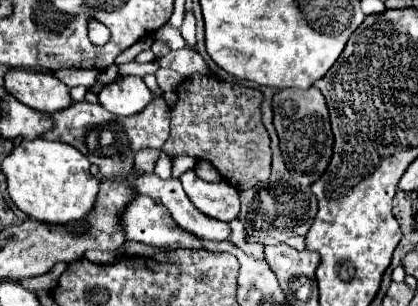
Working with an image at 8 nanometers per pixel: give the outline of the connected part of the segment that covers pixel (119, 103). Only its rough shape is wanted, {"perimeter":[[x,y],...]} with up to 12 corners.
{"perimeter":[[124,77],[98,99],[110,113],[144,111],[152,93],[142,77]]}

